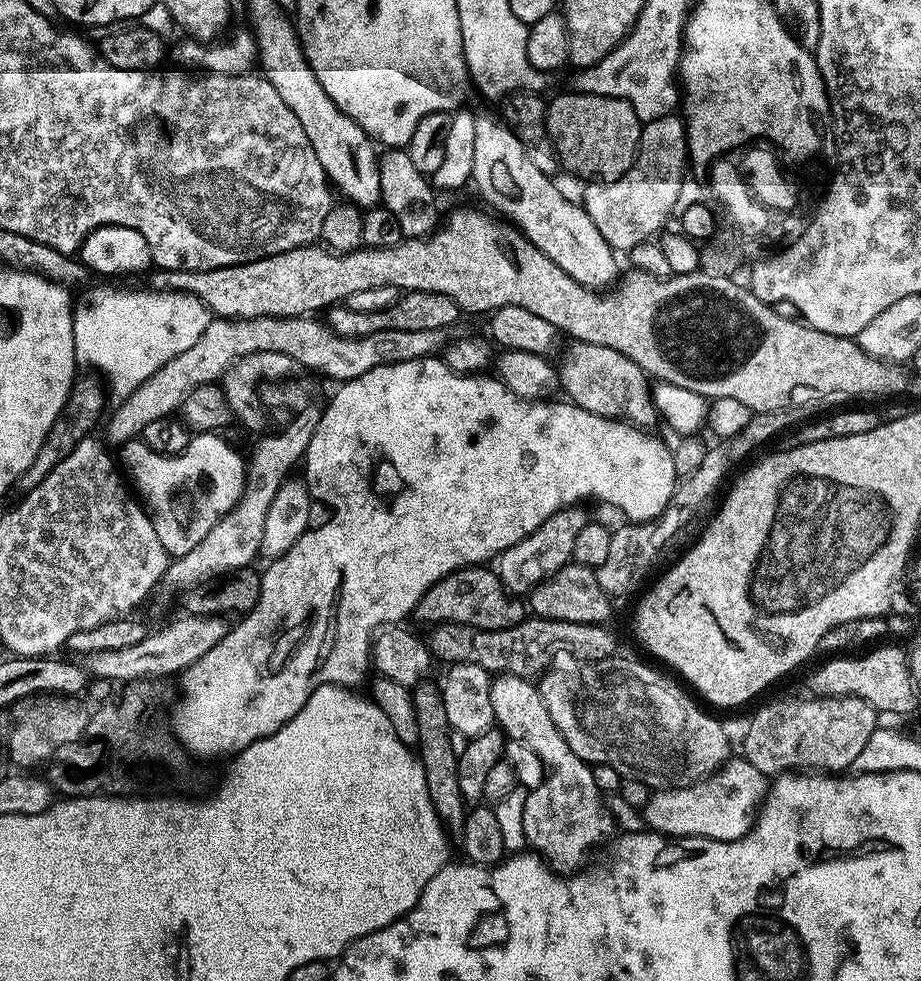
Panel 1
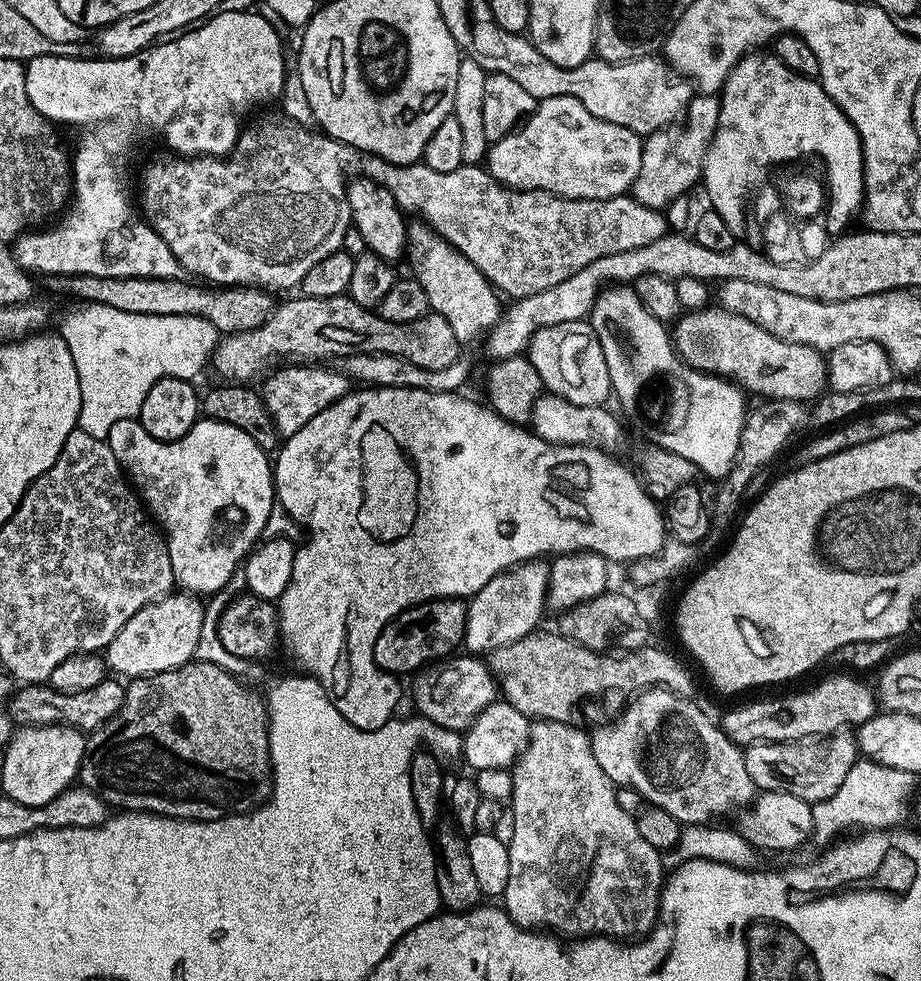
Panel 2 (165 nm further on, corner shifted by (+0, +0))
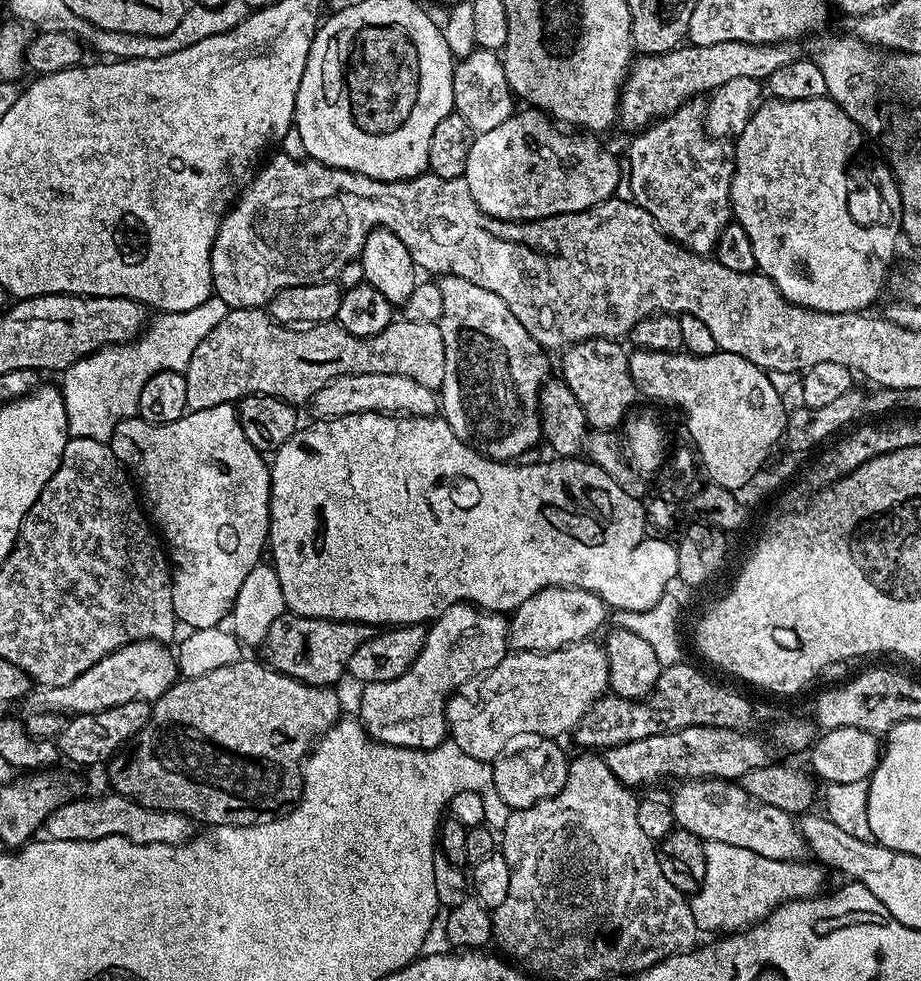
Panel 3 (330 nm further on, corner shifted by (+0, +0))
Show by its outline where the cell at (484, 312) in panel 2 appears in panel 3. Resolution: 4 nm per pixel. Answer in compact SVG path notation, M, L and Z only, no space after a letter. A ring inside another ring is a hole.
M441 276L438 283L442 290L439 326L442 342L446 346L446 378L438 390L442 418L463 444L477 448L491 460L512 462L527 457L524 455L542 440L540 389L550 376L549 353L540 347L526 326L514 318L514 310L510 310L510 306L506 306L498 294L490 294L490 290L457 276Z

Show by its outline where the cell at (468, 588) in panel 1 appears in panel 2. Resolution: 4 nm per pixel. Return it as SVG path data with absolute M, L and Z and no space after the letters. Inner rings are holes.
M454 596L415 604L414 607L399 612L382 630L382 634L378 634L378 642L374 642L374 662L384 672L401 674L400 672L413 671L412 673L415 673L447 657L453 651L451 648L463 641L467 617L467 603Z

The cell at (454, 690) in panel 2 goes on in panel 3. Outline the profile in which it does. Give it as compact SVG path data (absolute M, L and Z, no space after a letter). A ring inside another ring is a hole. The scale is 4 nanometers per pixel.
M589 638L553 652L513 651L504 656L502 662L498 662L498 666L483 677L484 685L480 688L480 700L460 696L464 694L453 694L448 697L446 718L451 743L462 746L462 750L466 750L470 758L492 762L504 756L506 752L504 747L519 736L560 738L563 732L571 733L576 723L594 707L598 700L601 700L610 688L608 659L604 653L603 643L595 644L596 642L595 639Z

